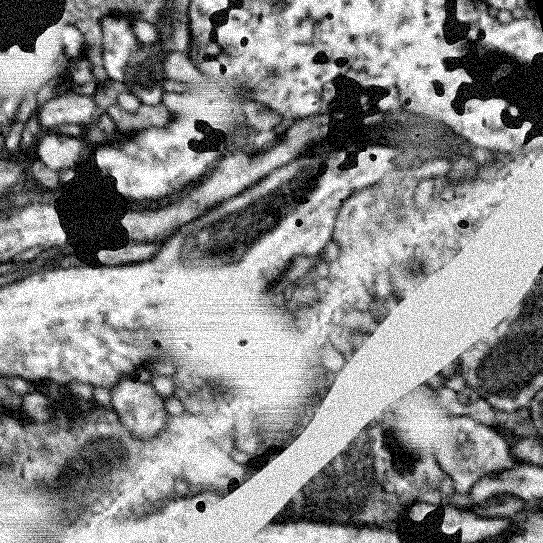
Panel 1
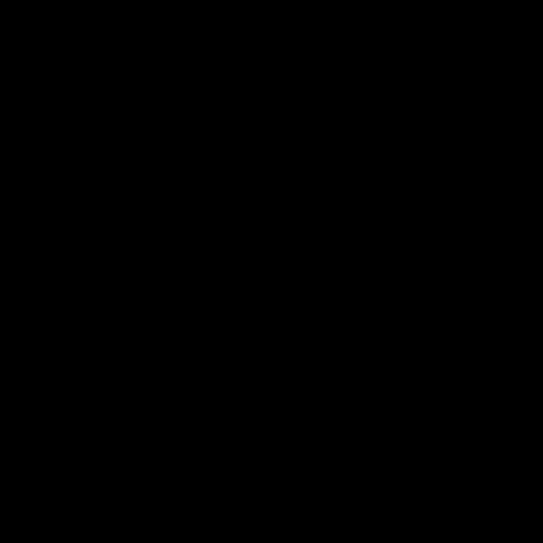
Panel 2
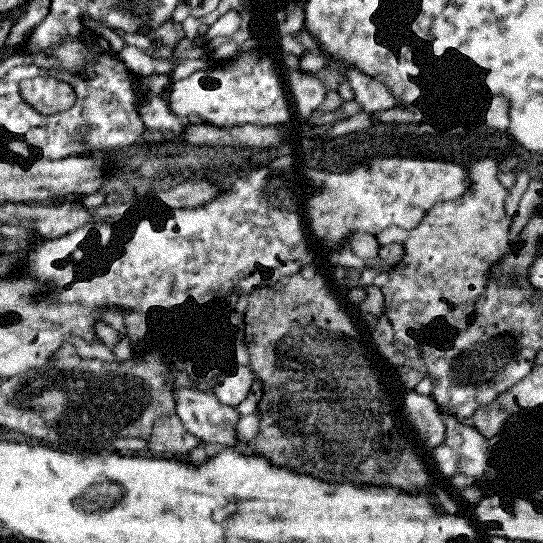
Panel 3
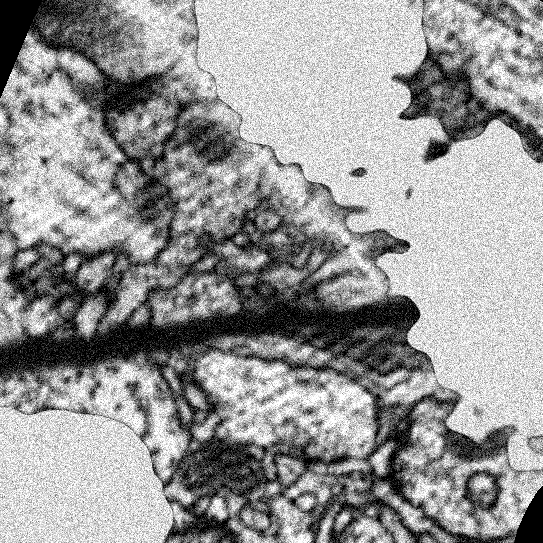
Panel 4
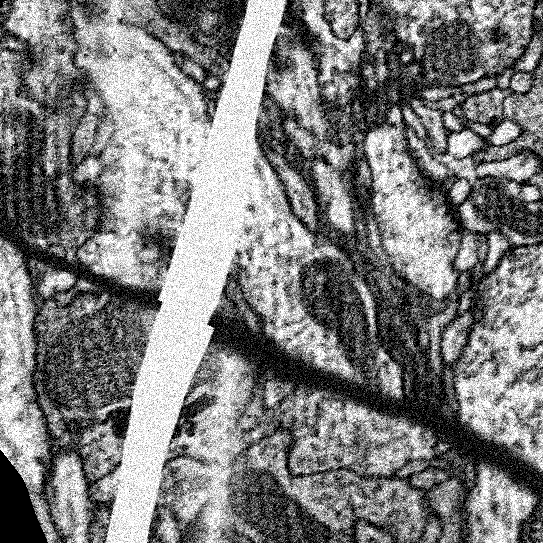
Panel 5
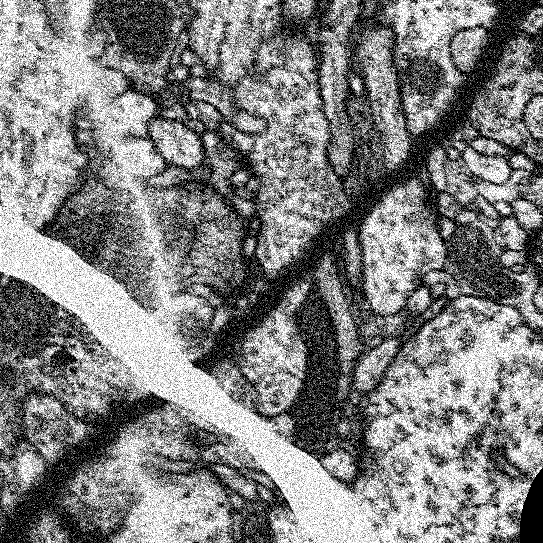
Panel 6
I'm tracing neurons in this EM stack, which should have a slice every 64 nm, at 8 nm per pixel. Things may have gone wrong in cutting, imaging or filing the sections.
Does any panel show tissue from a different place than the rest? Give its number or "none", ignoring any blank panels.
none

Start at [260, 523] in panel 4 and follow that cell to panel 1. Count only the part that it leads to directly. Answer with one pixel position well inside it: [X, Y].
[121, 40]

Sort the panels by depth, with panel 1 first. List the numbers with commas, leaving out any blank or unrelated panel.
1, 5, 3, 6, 4

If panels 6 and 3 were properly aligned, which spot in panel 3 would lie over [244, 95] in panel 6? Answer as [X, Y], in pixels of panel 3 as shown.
[142, 296]

